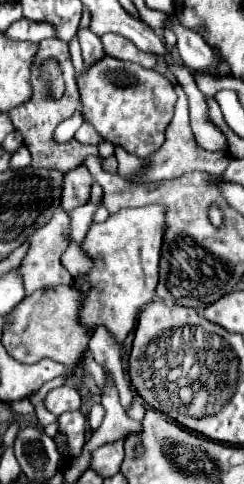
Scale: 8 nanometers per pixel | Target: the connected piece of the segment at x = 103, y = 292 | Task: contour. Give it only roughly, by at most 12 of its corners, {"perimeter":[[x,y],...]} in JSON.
{"perimeter":[[163,205],[91,225],[83,323],[125,341],[153,299]]}

